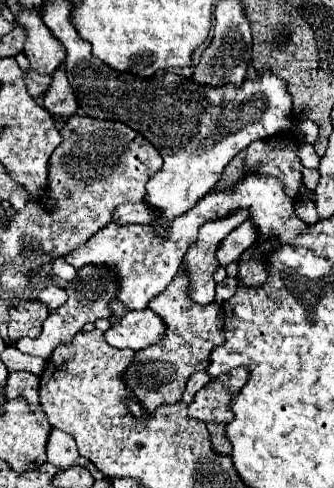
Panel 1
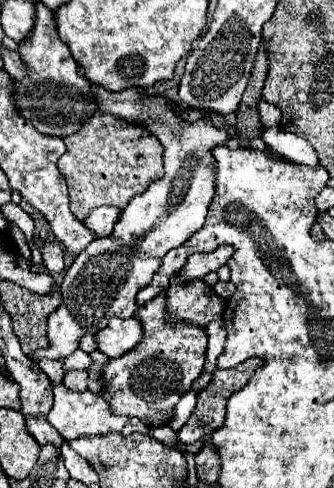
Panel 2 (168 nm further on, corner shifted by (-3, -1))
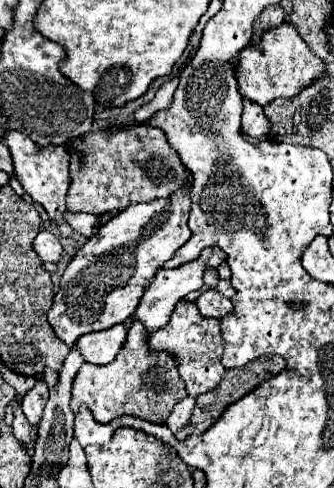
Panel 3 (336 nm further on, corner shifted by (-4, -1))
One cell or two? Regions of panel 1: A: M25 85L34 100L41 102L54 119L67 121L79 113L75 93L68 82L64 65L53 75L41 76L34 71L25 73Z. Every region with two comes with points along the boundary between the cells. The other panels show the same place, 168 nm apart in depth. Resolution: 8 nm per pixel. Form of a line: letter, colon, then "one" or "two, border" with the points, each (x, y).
A: two, border (52, 75), (50, 85), (42, 95), (41, 101)

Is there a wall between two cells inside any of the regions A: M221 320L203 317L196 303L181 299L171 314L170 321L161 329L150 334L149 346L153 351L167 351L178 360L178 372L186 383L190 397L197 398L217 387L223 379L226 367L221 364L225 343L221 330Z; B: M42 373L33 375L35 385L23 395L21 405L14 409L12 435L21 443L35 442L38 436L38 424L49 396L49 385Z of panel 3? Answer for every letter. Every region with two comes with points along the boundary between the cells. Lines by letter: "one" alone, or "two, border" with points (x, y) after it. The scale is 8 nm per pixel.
A: one
B: two, border (20, 405), (20, 409), (26, 419), (32, 424), (37, 424)

